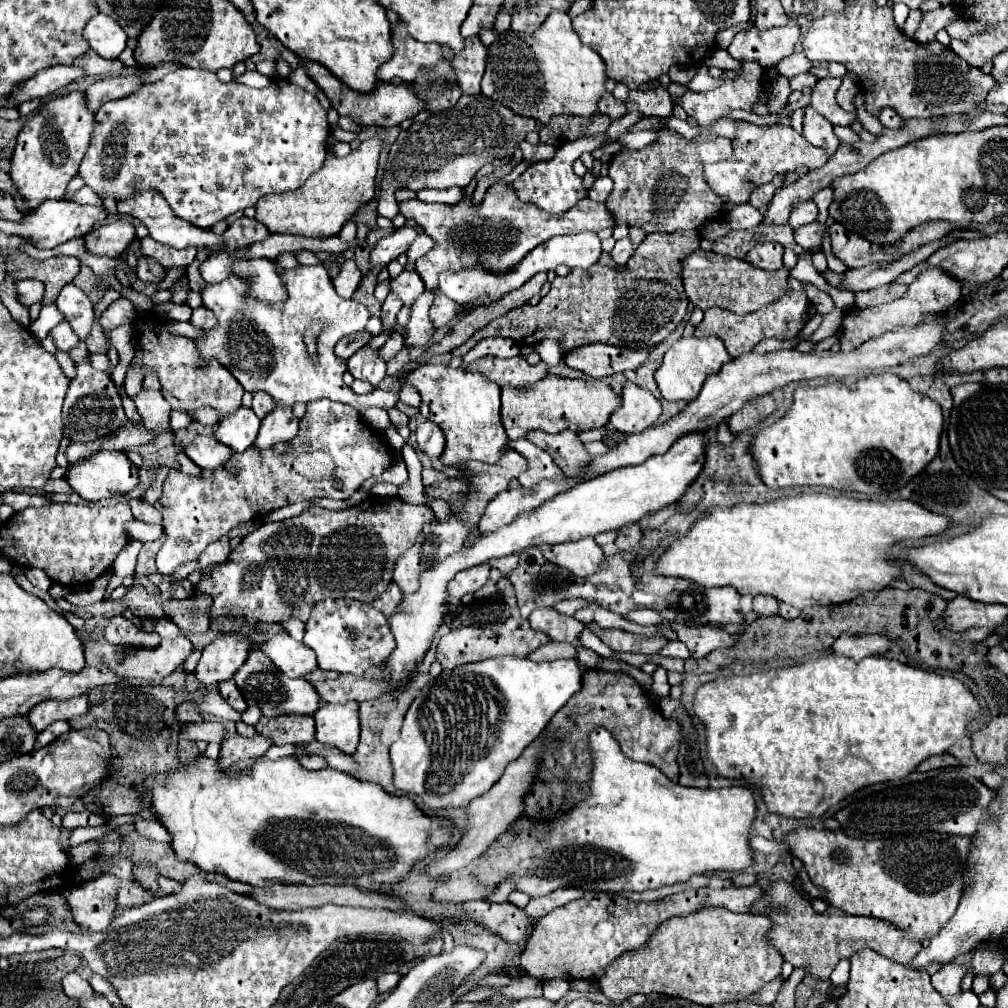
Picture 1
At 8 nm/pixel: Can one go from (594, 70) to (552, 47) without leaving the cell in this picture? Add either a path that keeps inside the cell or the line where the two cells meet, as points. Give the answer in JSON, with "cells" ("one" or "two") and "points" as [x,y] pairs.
{"cells":"one","points":[[574,60]]}

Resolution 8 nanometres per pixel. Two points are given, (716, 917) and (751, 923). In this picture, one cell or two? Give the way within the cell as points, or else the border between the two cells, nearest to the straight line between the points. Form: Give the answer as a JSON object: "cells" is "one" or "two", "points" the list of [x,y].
{"cells":"one","points":[[734,919]]}

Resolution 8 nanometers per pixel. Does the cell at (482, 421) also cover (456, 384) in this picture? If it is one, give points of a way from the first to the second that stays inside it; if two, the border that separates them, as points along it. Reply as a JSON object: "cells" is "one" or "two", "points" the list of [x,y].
{"cells":"one","points":[[470,402]]}

